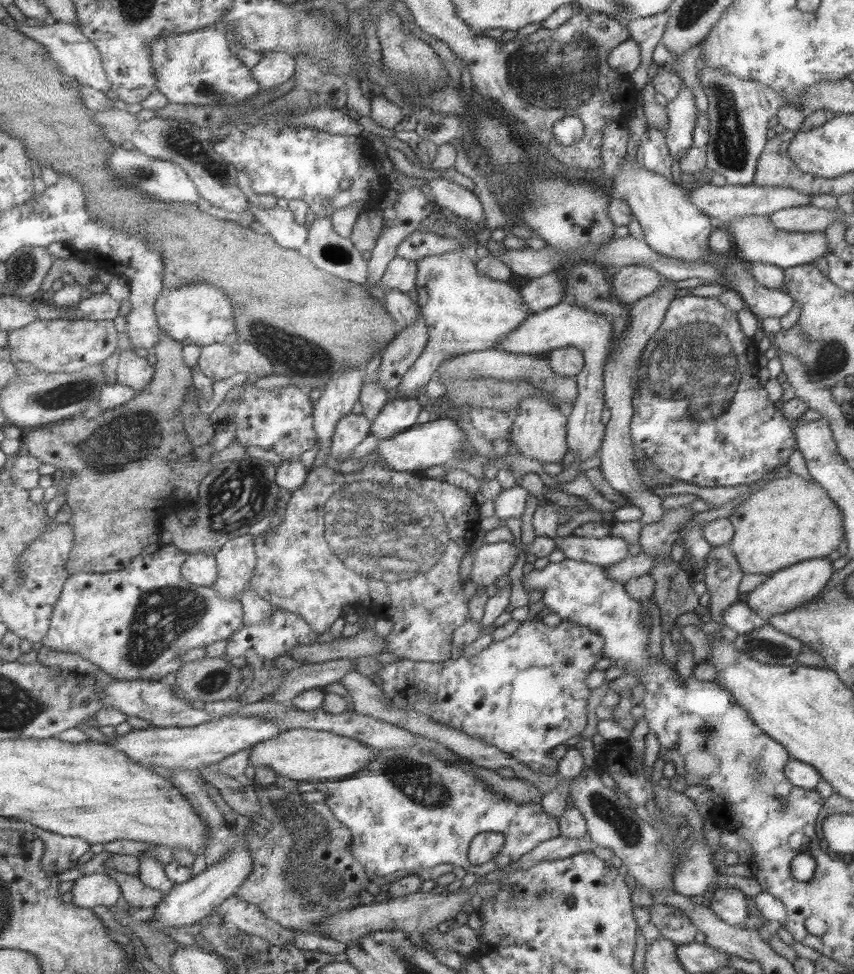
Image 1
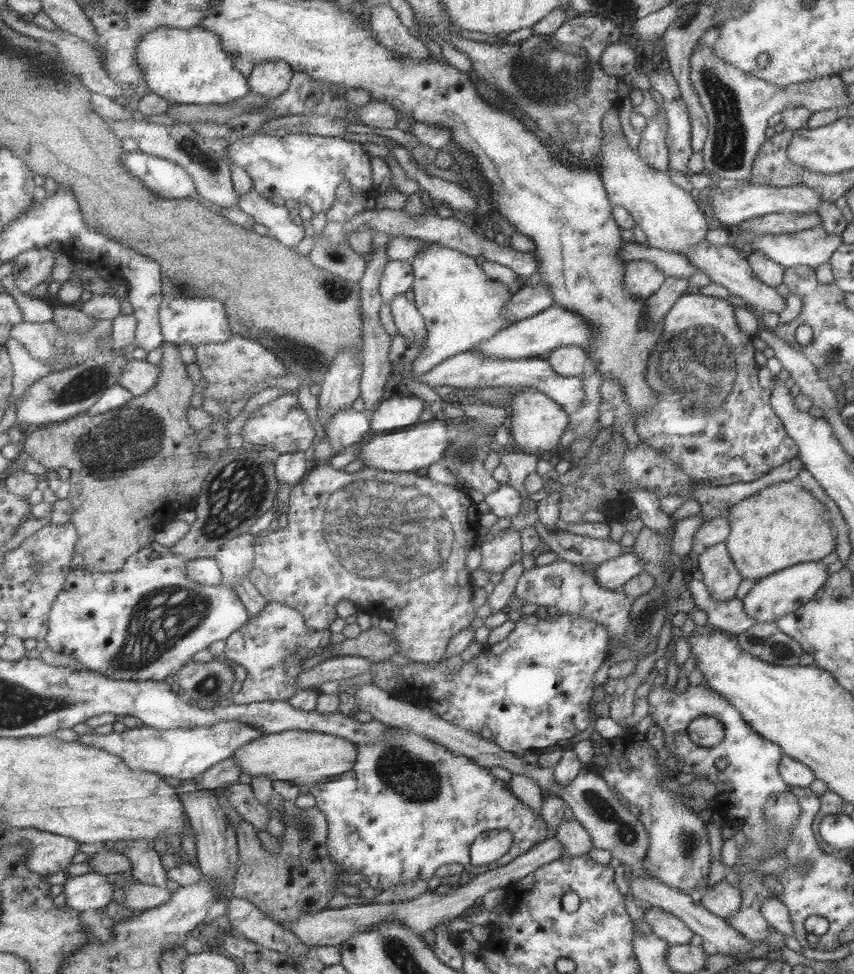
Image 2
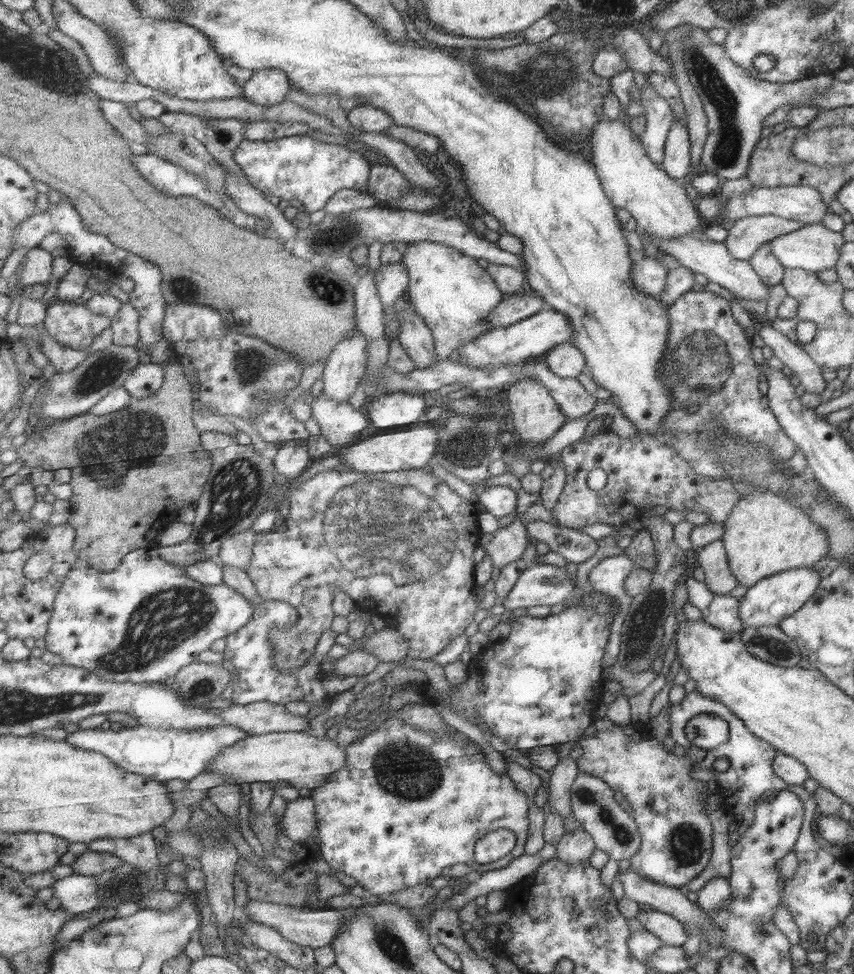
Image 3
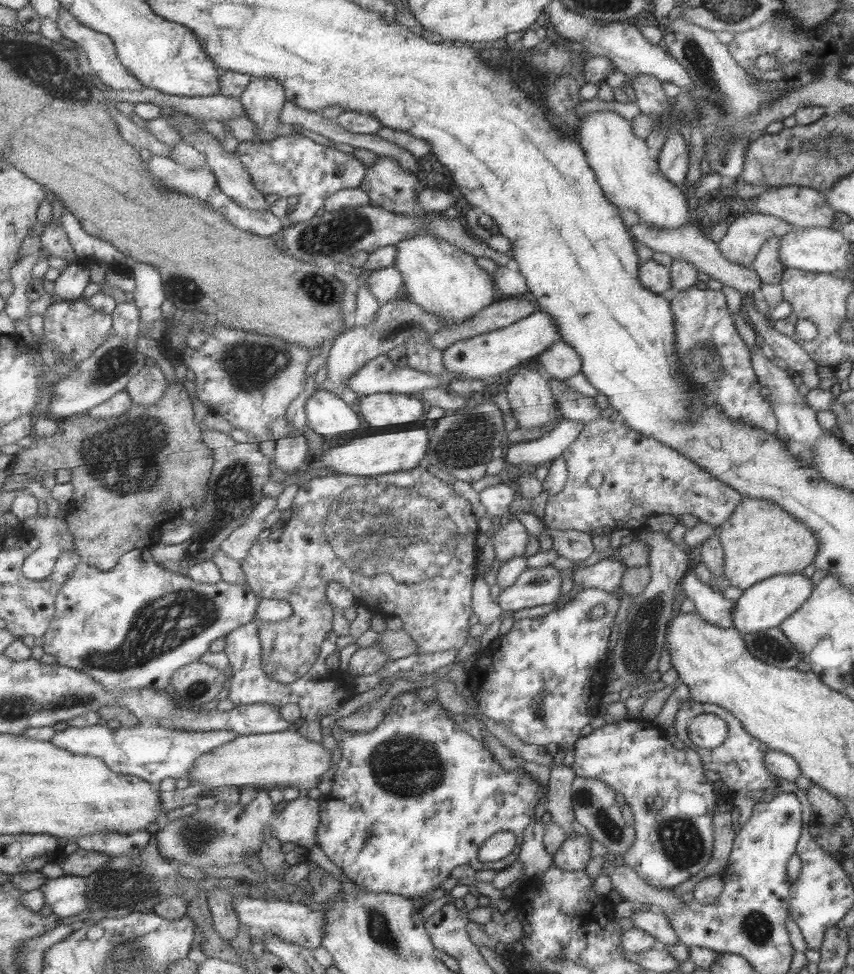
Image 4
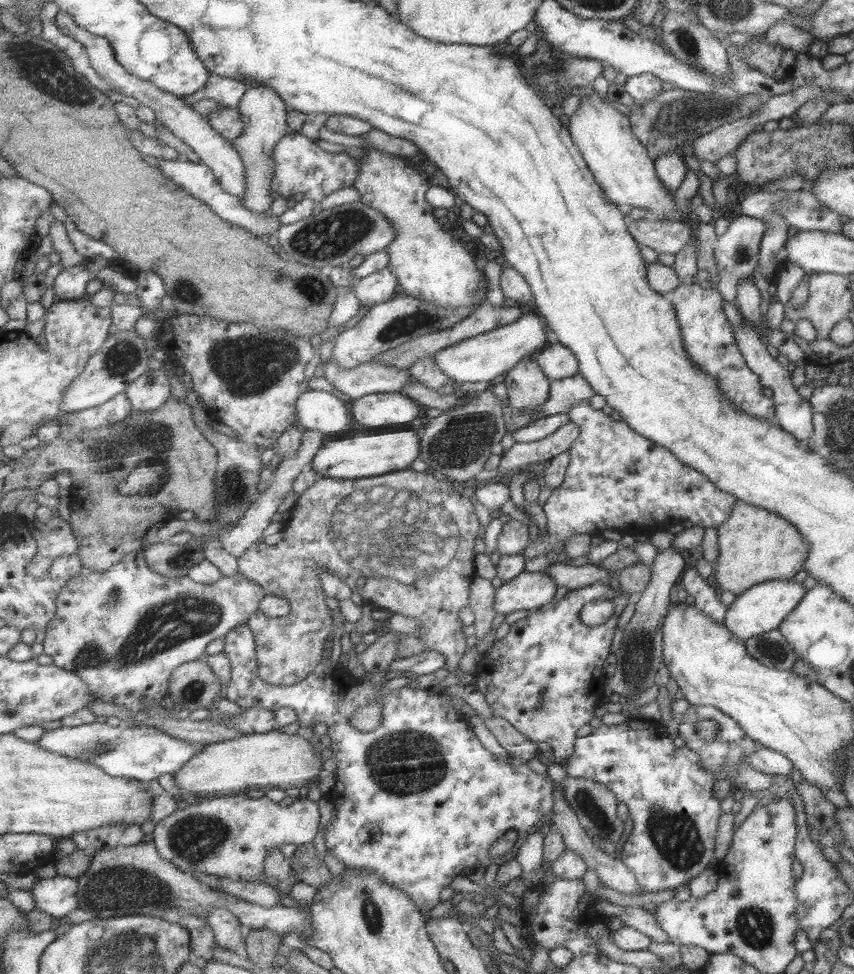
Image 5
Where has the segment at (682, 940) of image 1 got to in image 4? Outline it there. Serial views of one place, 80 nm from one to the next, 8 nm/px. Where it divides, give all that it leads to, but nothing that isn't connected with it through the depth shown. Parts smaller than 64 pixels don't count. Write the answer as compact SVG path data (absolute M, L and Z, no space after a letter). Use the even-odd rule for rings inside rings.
M636 908L629 916L633 928L650 934L658 945L667 946L677 944L677 937L668 925L668 918L663 912L652 909L644 911Z

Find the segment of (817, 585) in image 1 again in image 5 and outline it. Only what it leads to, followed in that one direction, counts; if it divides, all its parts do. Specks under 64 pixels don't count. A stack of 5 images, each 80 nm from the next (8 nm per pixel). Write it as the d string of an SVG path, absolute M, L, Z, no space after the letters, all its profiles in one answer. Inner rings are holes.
M774 578L767 582L759 582L737 595L735 600L727 606L727 614L723 618L722 625L739 640L745 642L756 634L763 634L768 630L776 629L783 621L787 613L797 606L797 602L803 598L805 589L801 582L793 579L779 580Z

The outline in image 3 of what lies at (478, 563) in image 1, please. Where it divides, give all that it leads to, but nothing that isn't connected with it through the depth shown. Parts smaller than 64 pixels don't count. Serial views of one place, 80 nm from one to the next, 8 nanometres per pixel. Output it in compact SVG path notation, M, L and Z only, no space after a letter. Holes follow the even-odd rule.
M516 517L509 526L498 528L489 540L484 552L488 554L493 566L501 568L503 565L521 559L521 554L528 546L526 529Z

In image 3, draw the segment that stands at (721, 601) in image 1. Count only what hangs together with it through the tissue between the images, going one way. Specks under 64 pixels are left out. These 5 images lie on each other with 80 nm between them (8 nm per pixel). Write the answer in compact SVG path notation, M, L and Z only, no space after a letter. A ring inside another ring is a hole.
M713 540L707 546L699 549L698 566L704 572L704 585L715 594L729 595L729 591L737 586L738 582L729 572L726 553L721 540Z

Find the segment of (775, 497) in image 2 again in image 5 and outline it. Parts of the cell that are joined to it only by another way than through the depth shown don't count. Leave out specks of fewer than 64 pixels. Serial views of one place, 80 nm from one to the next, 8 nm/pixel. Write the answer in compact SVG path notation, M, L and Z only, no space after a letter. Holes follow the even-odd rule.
M737 501L729 517L722 523L716 529L719 552L713 564L713 578L721 592L740 595L759 582L774 578L791 579L802 568L809 545L799 531L783 518Z

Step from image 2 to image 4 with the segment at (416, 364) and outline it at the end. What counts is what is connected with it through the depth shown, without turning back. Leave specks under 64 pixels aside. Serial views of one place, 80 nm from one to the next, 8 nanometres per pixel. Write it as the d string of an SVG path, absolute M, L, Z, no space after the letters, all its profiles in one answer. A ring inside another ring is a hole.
M419 233L396 245L398 253L394 266L403 275L409 298L440 319L445 319L444 328L462 324L493 302L493 284L489 274L485 274L475 264L473 255L461 247L433 233Z

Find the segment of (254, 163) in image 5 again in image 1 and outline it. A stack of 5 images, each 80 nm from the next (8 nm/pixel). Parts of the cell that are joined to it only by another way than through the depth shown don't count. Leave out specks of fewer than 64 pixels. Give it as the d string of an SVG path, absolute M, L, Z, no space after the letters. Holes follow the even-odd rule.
M273 51L262 57L259 64L252 70L260 87L270 92L273 88L294 78L297 70L297 58L289 53Z

